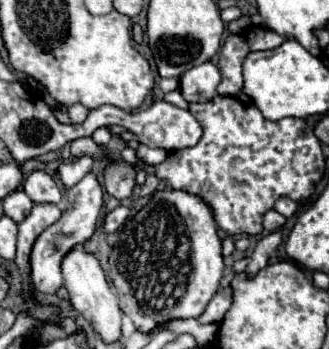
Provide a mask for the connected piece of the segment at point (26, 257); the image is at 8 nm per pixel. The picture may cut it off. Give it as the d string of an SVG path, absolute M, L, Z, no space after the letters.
M36 204L30 216L18 224L18 252L16 252L16 266L22 274L30 276L30 252L36 238L60 218L60 208L56 204Z

